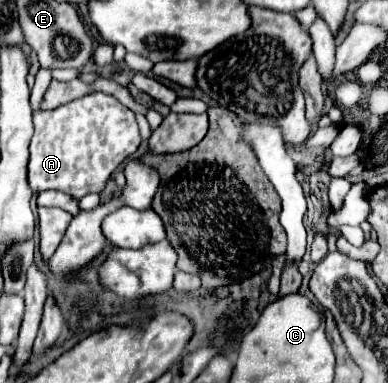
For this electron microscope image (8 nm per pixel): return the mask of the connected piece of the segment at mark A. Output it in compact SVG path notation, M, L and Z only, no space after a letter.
M101 91L87 93L51 111L33 111L33 125L35 125L35 133L29 145L29 187L33 193L55 189L75 199L81 199L87 193L99 193L109 181L111 173L127 157L131 157L141 143L135 113L125 105L121 105L113 95Z

